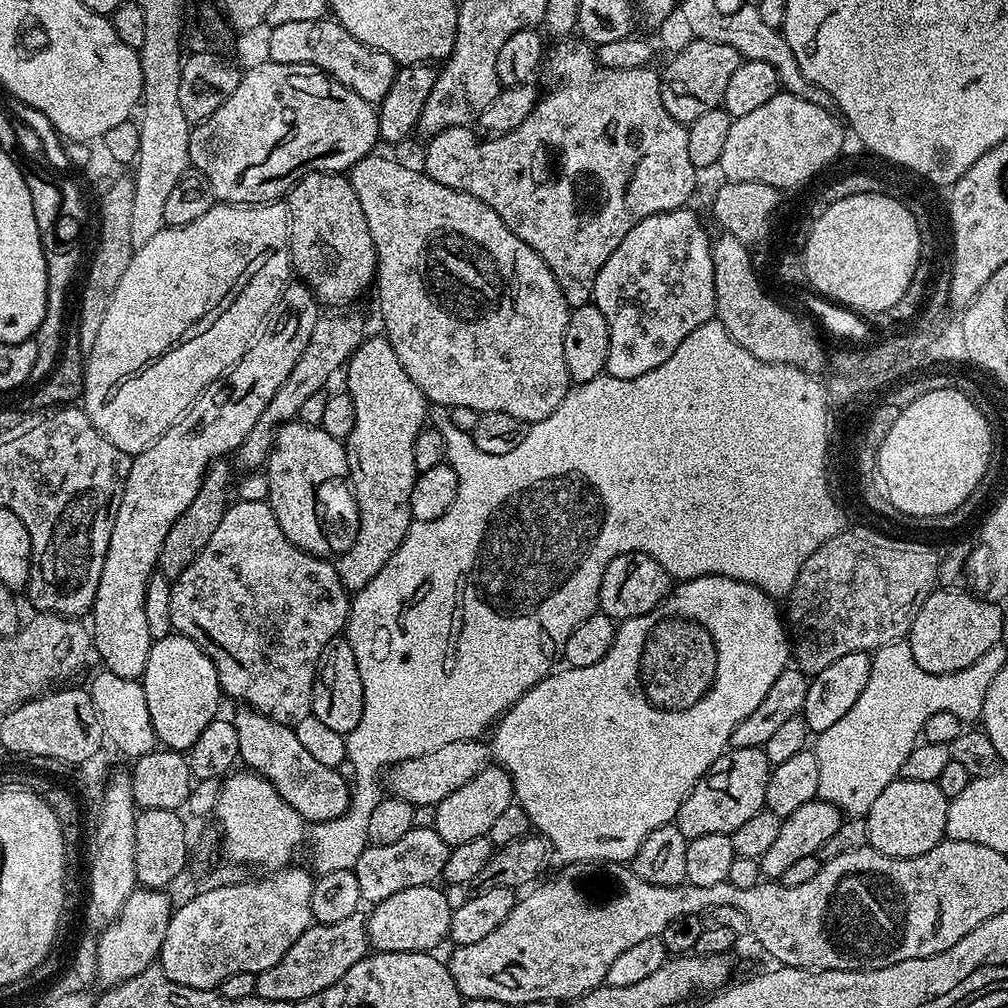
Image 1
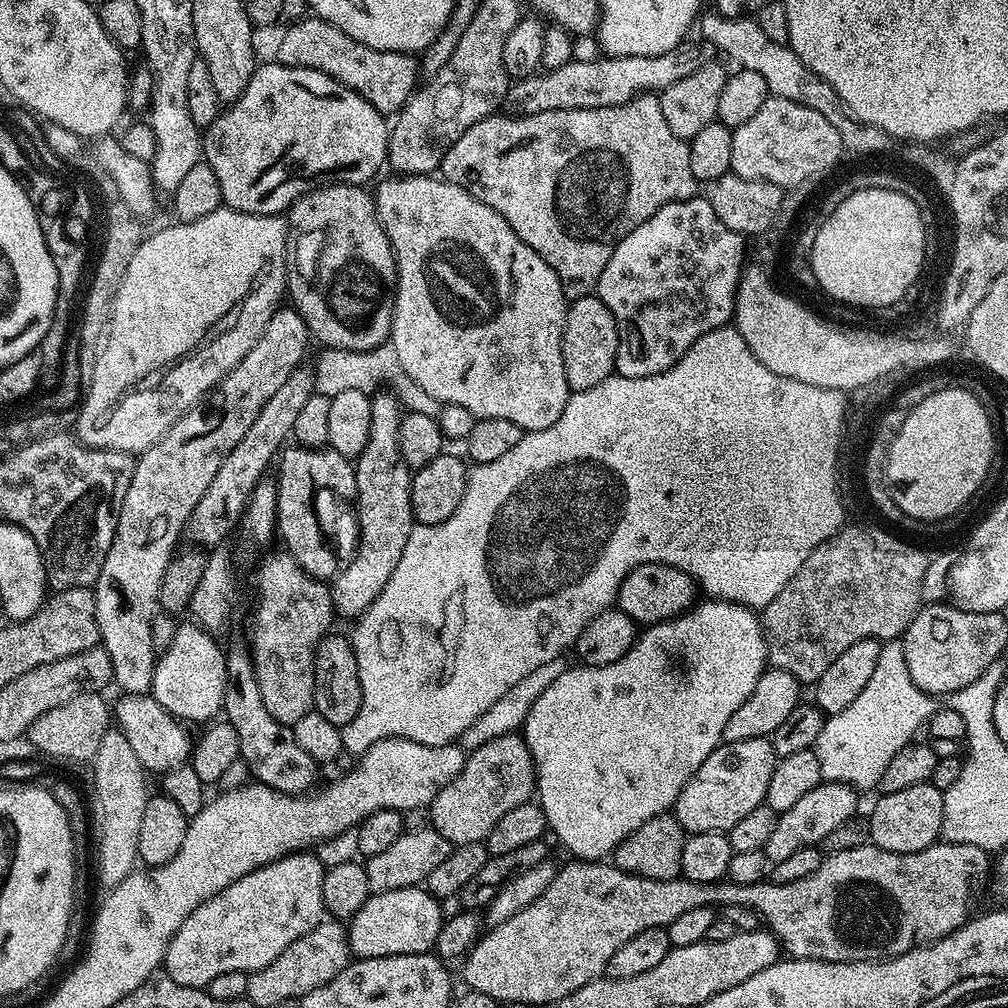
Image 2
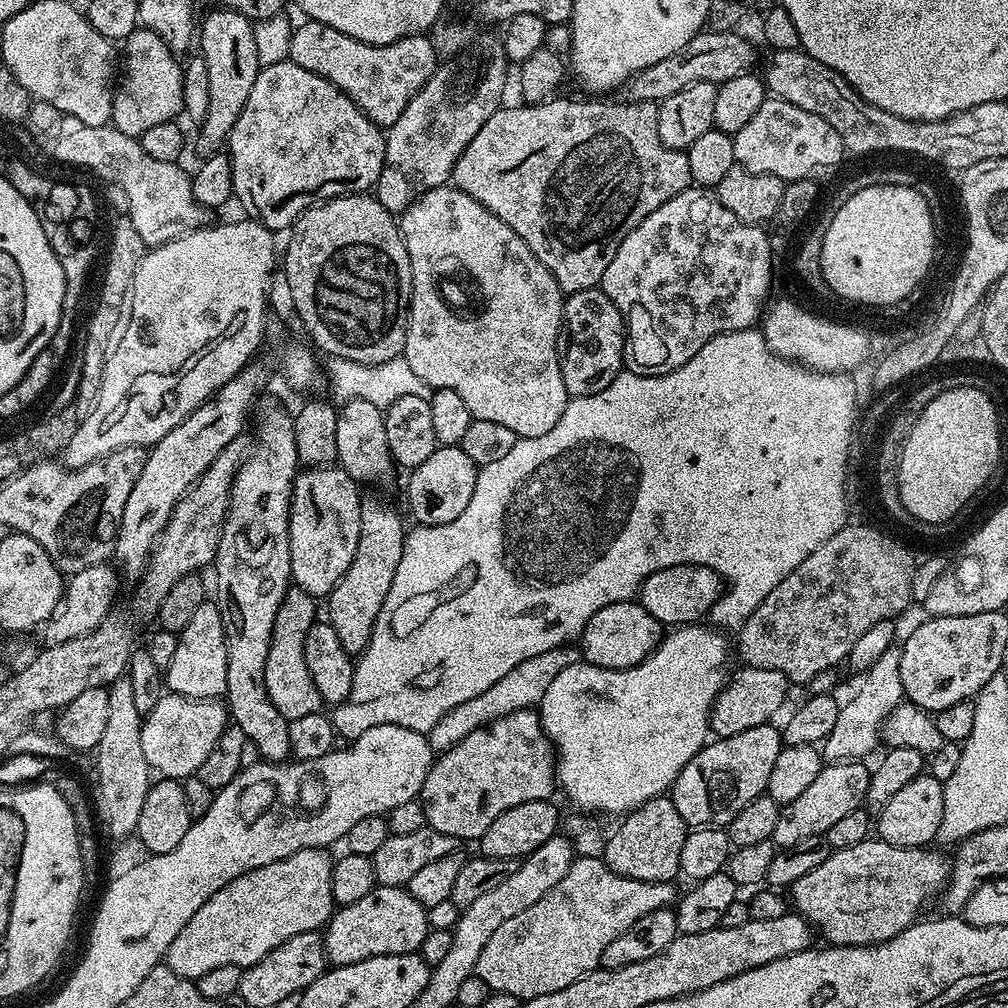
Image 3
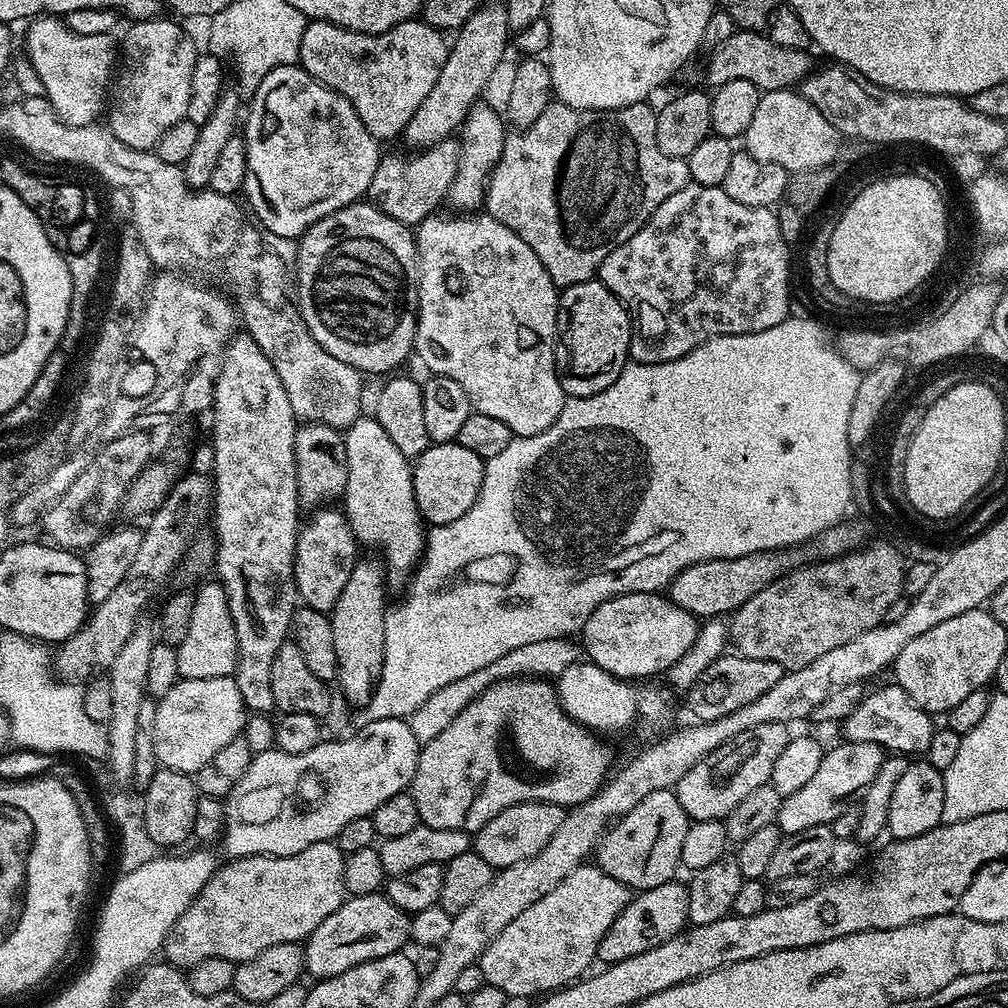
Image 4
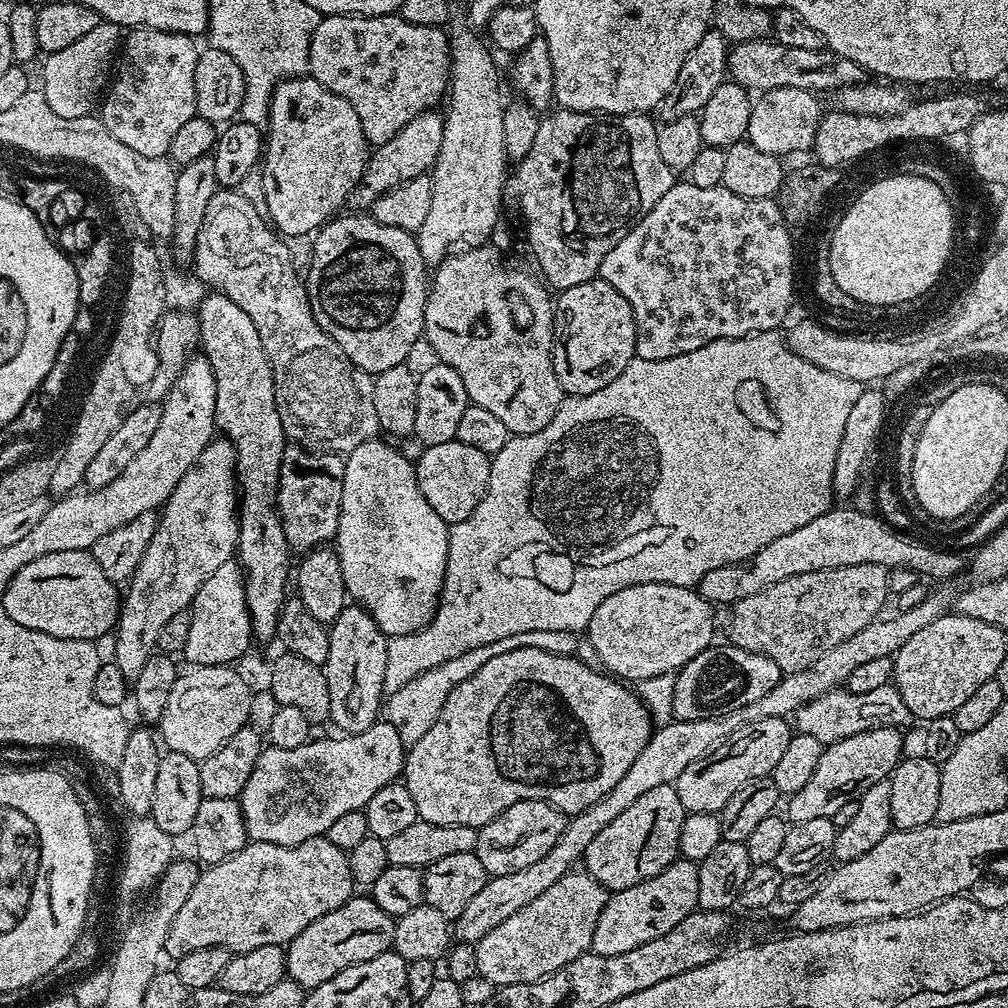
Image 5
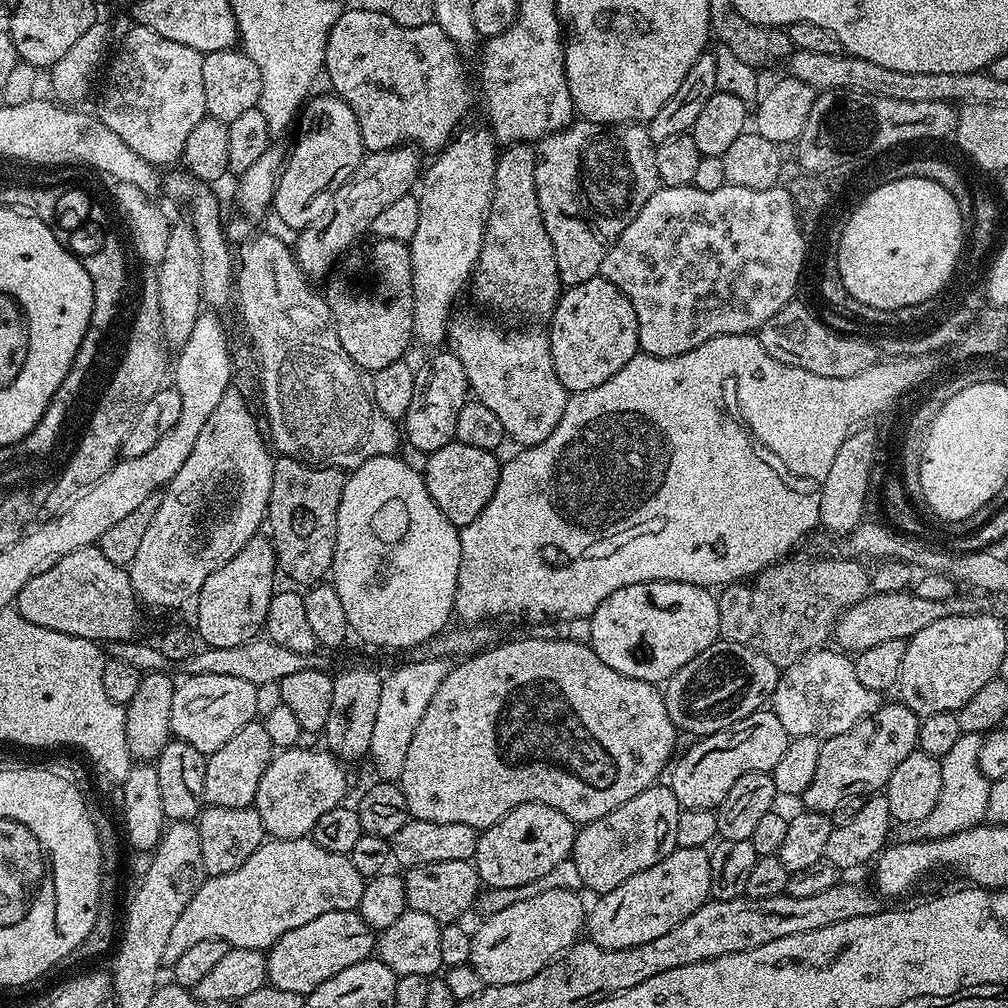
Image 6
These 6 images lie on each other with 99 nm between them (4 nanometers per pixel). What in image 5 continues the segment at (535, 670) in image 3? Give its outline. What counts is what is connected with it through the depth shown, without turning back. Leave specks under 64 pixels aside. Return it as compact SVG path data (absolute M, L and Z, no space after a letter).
M534 630L510 634L509 637L502 638L501 641L474 647L473 650L468 650L466 653L460 654L440 666L424 671L422 674L415 676L406 686L402 686L400 690L391 693L383 703L383 717L388 724L394 726L398 736L402 738L404 746L406 748L412 747L437 721L438 714L441 713L442 706L445 705L446 698L449 697L453 686L458 682L465 681L466 678L470 678L471 674L474 674L483 663L490 662L490 659L494 658L495 655L506 654L508 650L534 648L546 650L548 653L570 656L579 651L577 649L578 640L580 640L579 635L572 631Z

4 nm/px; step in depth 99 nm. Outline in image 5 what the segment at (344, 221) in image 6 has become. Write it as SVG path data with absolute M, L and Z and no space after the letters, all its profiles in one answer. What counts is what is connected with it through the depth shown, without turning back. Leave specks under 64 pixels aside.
M429 110L418 114L418 118L410 118L410 122L406 122L406 126L398 130L394 138L390 138L390 142L375 145L374 151L369 155L368 165L362 174L360 183L351 194L350 204L356 207L353 209L371 209L372 203L382 194L414 178L429 175L441 149L443 126L444 116L439 111Z

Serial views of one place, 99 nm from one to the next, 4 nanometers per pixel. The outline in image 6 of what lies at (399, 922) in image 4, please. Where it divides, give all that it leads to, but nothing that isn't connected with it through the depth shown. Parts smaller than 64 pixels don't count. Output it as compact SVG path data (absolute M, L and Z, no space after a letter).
M334 910L330 914L318 914L314 922L286 930L278 942L267 949L268 984L278 990L290 990L299 996L307 996L326 978L342 974L346 966L369 959L378 939L377 933L360 917L359 911Z

